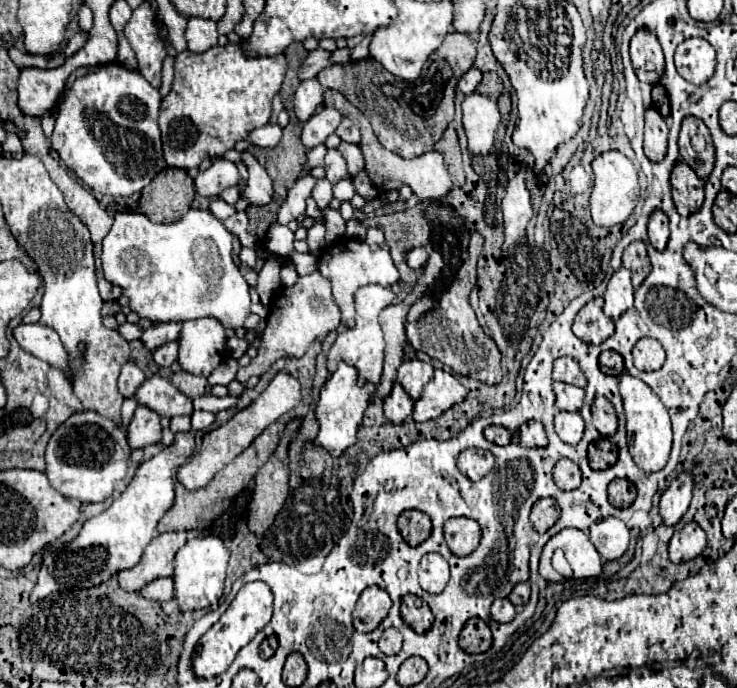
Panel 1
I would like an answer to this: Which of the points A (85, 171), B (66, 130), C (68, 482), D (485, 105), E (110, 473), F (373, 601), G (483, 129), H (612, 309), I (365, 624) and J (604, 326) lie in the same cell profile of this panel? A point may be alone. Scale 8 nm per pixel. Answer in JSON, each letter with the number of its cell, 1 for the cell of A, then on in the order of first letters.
{"A":1,"B":1,"C":2,"D":3,"E":2,"F":4,"G":3,"H":5,"I":4,"J":6}

